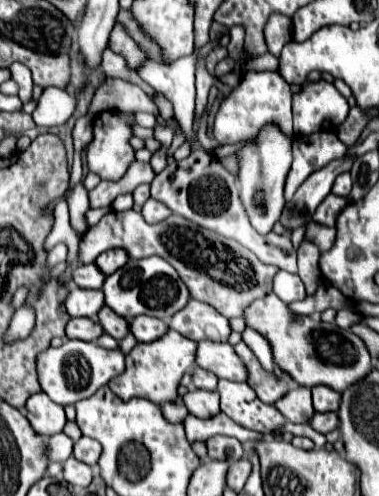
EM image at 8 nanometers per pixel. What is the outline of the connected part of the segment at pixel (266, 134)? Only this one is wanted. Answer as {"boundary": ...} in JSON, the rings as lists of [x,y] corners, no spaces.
{"boundary":[[[266,125],[234,155],[238,161],[236,181],[240,187],[240,201],[248,213],[252,227],[256,227],[264,235],[280,219],[280,213],[284,209],[284,181],[292,163],[292,139],[284,131],[276,129],[276,125]]]}

